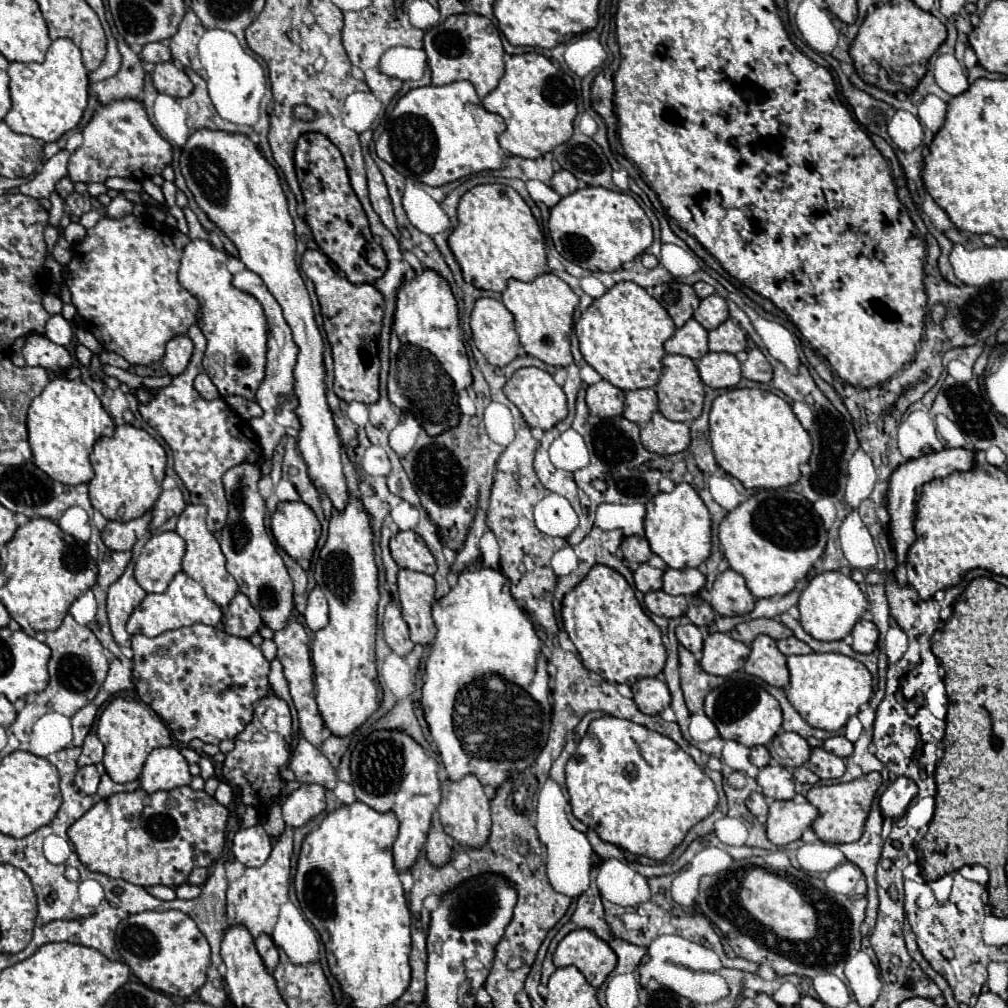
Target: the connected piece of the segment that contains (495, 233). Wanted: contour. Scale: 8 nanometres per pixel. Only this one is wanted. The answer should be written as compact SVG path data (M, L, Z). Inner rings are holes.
M479 184L467 190L459 200L457 214L459 224L449 236L449 248L461 264L467 284L503 292L509 278L533 282L537 276L549 272L539 224L527 202L511 186Z

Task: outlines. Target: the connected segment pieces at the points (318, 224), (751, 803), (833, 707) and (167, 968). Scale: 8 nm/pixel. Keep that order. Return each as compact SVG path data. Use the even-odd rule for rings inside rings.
M319 132L301 134L295 148L295 170L307 206L305 220L321 252L327 254L353 284L373 284L385 274L387 256L373 242L367 216L351 188L339 148Z
M761 792L749 794L749 798L747 798L747 808L751 810L753 816L767 816L767 812L769 812L767 798L765 798Z
M807 654L807 656L789 656L787 658L791 688L787 698L799 716L813 728L837 732L841 730L851 716L859 712L863 704L873 696L873 676L865 664L843 654Z
M147 910L127 916L117 926L115 944L133 974L153 990L187 998L205 984L211 948L197 924L181 910Z

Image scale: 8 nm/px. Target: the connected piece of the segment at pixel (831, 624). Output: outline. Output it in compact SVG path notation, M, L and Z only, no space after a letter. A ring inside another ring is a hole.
M837 570L837 572L823 572L813 576L809 586L801 592L797 606L801 612L803 630L811 634L815 640L833 642L833 640L843 640L847 634L851 634L853 626L861 620L869 604L859 584L851 576Z

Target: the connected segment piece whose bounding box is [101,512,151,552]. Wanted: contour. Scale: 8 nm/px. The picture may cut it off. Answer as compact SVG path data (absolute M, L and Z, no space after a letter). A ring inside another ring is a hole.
M147 512L147 518L141 516L141 518L135 518L129 522L111 520L103 528L101 536L103 536L103 542L107 544L107 548L123 552L123 550L131 550L133 544L147 534L149 524L151 524L151 512Z

